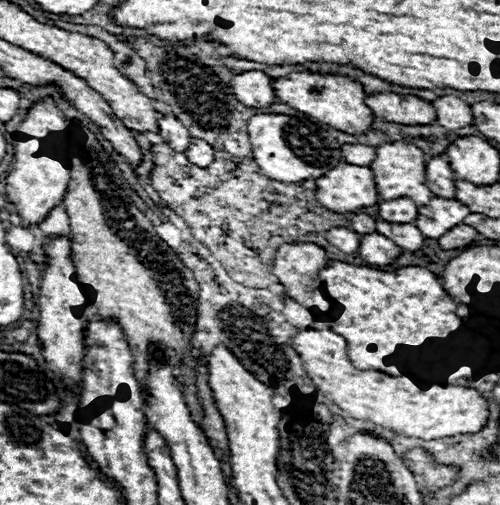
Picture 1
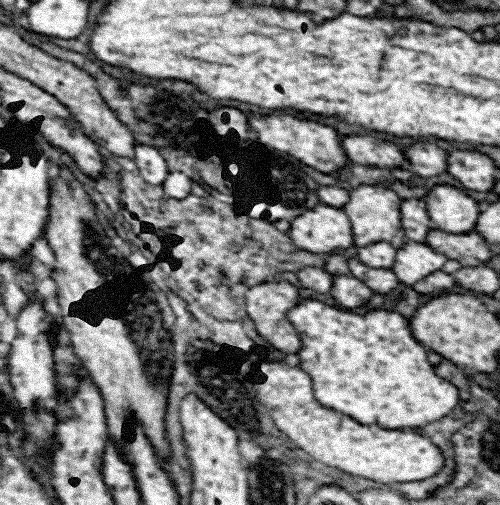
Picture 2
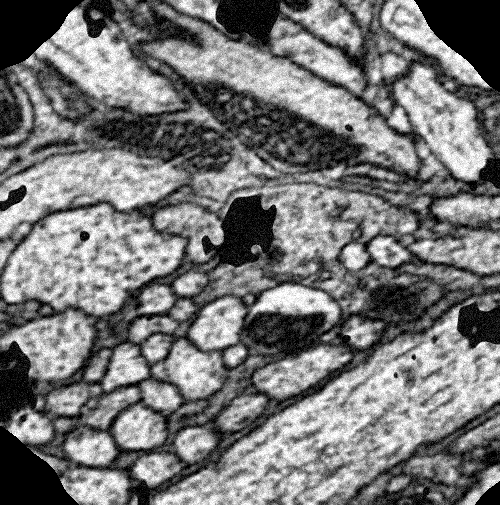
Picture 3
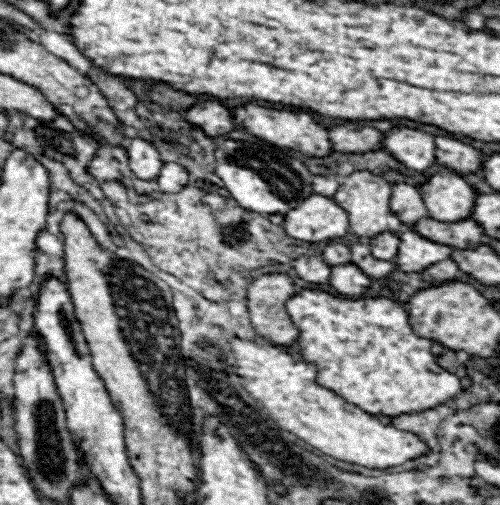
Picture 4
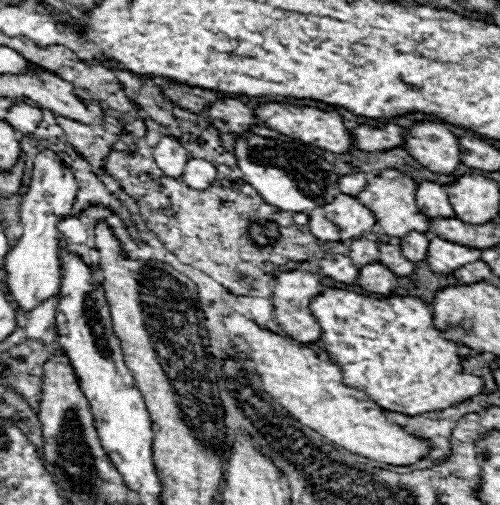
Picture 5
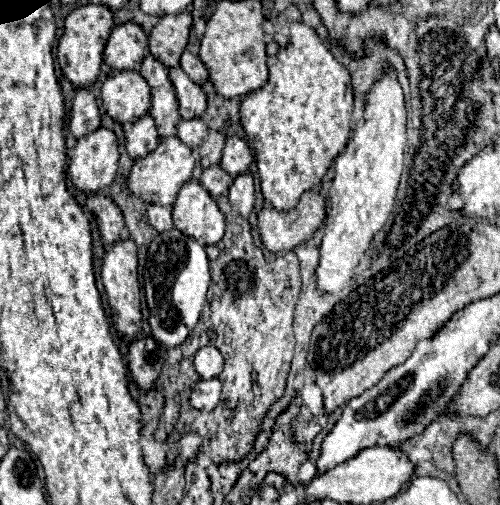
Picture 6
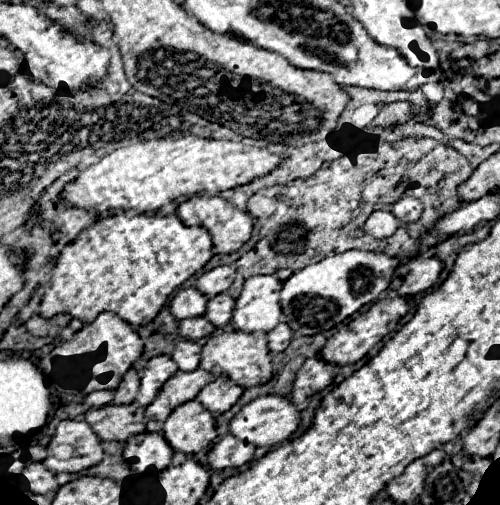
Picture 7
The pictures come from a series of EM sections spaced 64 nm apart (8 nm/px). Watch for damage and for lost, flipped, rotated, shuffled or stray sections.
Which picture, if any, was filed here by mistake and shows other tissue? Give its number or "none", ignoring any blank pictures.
none

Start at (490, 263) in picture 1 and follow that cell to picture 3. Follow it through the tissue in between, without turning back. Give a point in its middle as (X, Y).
(51, 348)

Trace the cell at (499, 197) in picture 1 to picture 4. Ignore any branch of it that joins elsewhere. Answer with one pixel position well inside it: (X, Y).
(466, 235)

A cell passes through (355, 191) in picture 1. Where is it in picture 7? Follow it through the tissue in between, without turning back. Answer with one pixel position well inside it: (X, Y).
(255, 308)

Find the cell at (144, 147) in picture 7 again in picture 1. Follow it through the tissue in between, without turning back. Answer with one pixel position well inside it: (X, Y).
(425, 411)

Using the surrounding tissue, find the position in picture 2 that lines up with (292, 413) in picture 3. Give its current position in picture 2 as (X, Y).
(326, 113)

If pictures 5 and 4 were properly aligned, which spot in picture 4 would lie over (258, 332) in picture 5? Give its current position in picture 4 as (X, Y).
(229, 333)

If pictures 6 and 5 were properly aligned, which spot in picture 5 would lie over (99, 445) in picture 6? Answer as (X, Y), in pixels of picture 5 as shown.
(160, 38)

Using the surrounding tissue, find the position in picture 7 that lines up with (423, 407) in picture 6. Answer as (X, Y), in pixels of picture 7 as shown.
(309, 18)

